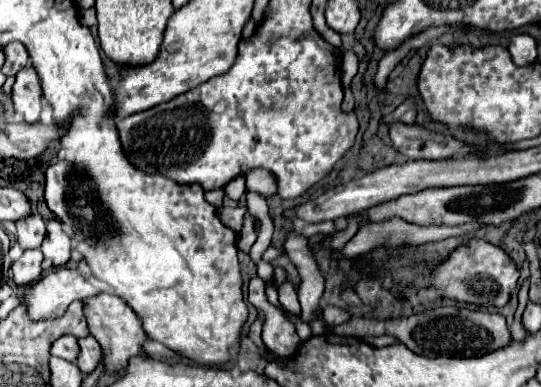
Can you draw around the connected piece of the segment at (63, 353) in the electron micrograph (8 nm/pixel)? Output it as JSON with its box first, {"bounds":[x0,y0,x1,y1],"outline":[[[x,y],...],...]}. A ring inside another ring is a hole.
{"bounds":[52,336,78,362],"outline":[[[60,336],[52,344],[52,356],[58,356],[58,358],[74,362],[78,358],[78,340],[74,336]]]}

